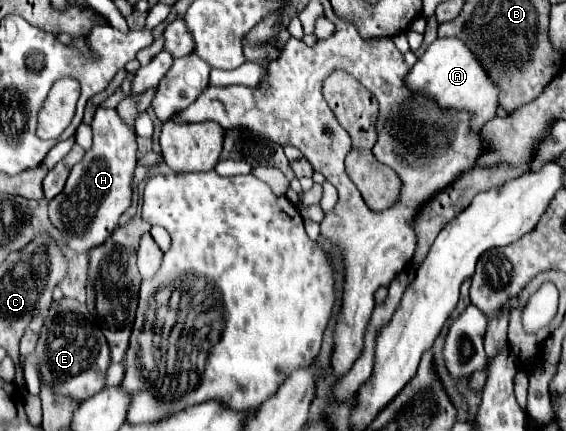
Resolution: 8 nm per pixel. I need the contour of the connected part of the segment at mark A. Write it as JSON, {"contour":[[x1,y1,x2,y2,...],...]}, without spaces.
{"contour":[[437,38,407,72,403,82,409,88,409,92,431,98,435,104,439,104,441,110,453,108,467,112,471,132,481,130,483,124,495,116,495,108,499,104,497,88,491,84,473,52,459,38]]}

